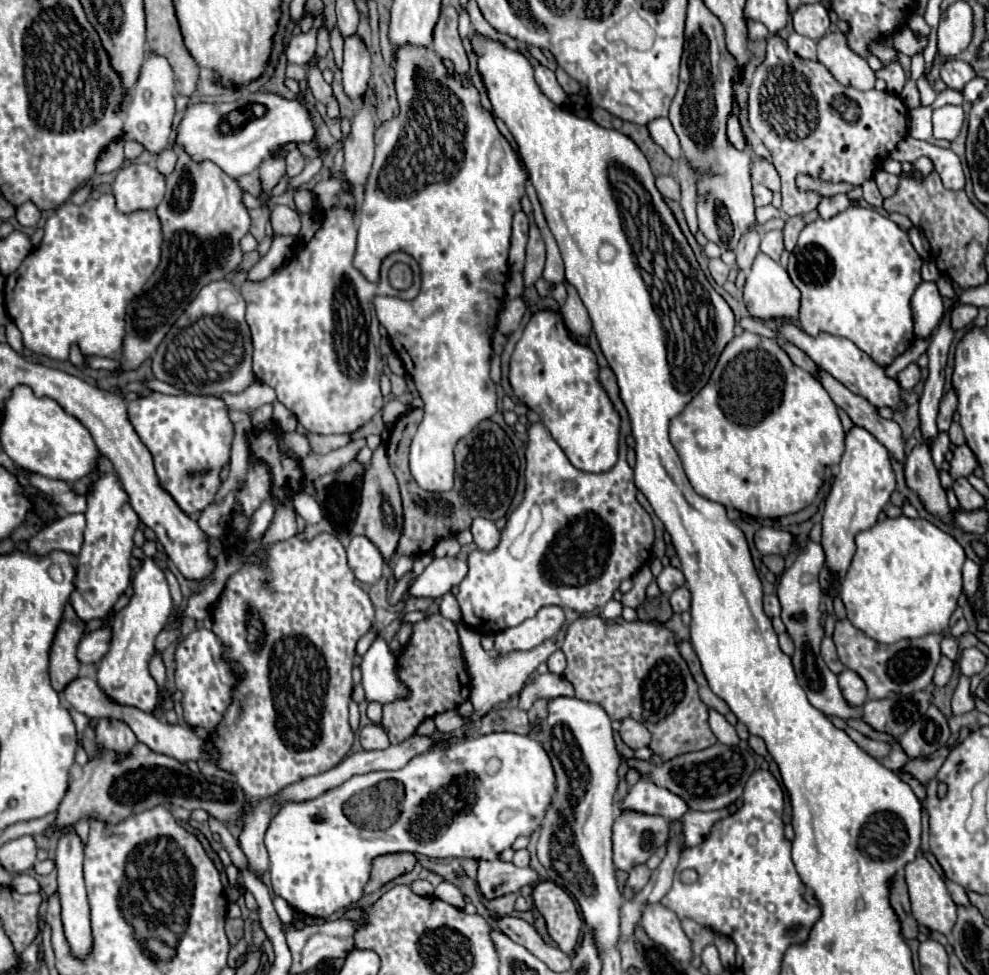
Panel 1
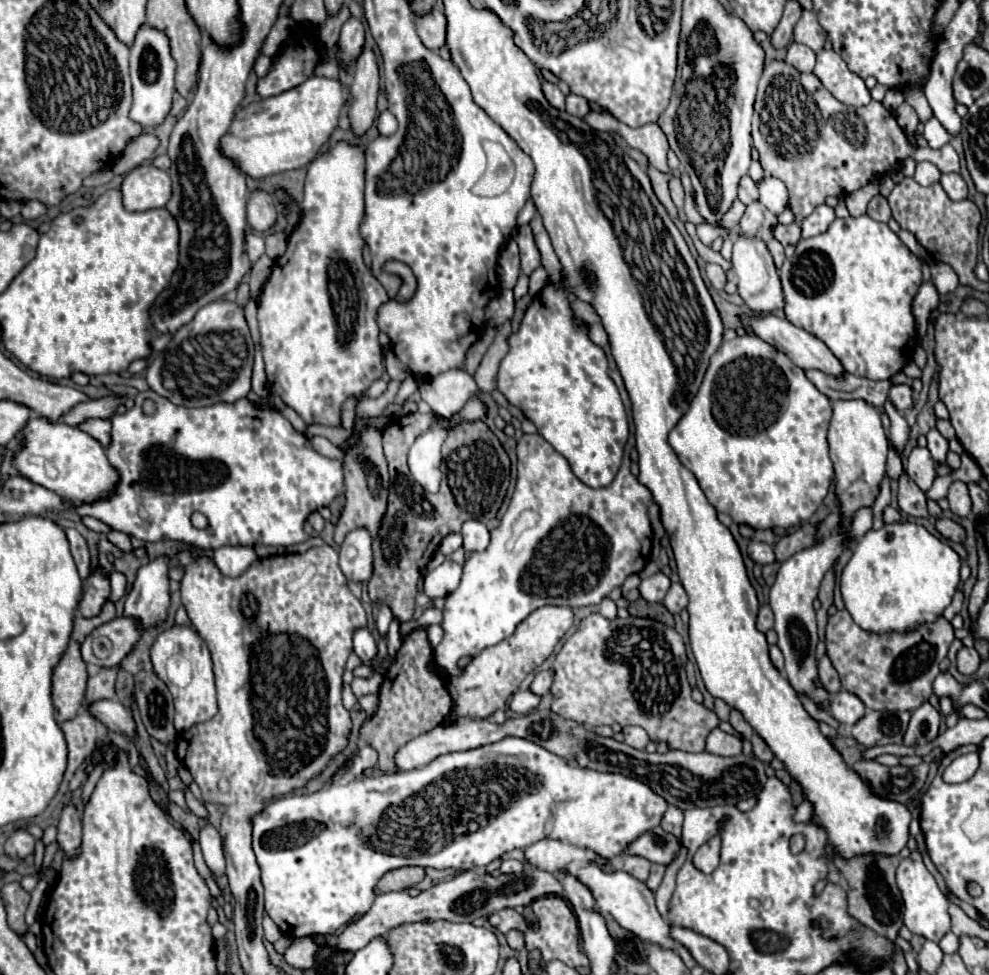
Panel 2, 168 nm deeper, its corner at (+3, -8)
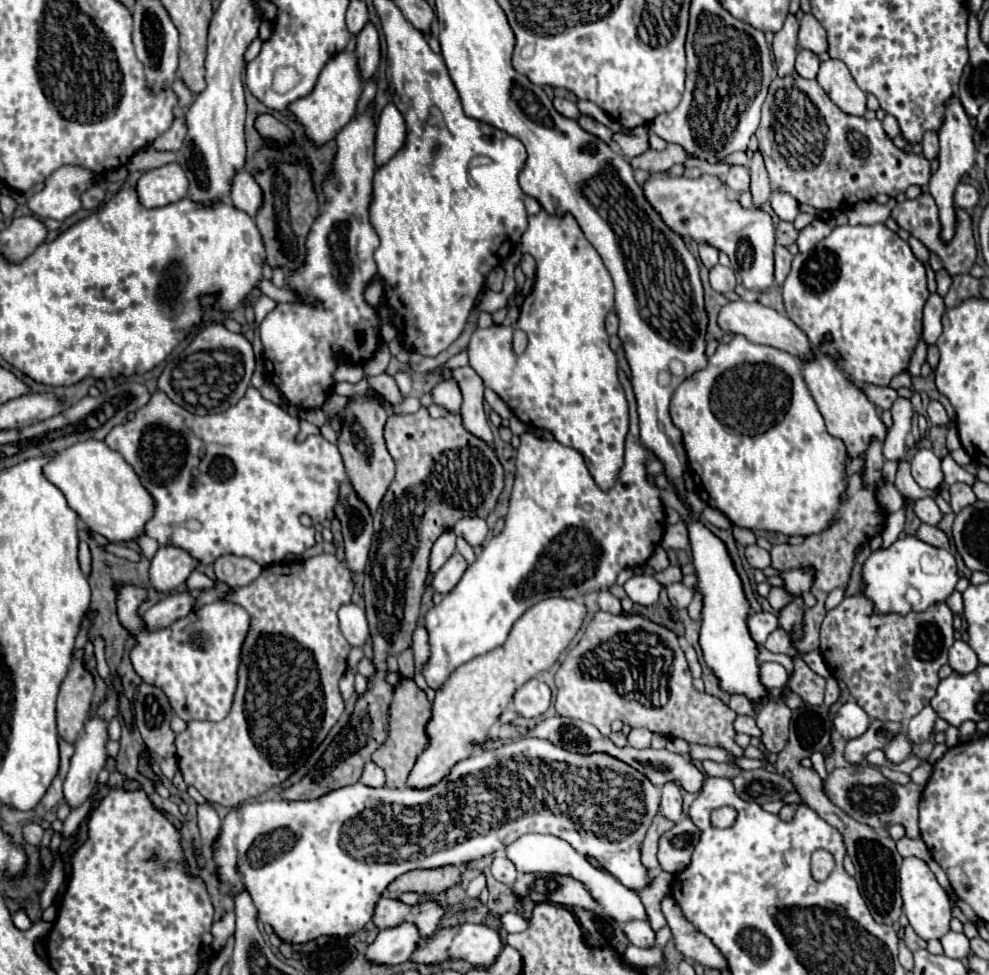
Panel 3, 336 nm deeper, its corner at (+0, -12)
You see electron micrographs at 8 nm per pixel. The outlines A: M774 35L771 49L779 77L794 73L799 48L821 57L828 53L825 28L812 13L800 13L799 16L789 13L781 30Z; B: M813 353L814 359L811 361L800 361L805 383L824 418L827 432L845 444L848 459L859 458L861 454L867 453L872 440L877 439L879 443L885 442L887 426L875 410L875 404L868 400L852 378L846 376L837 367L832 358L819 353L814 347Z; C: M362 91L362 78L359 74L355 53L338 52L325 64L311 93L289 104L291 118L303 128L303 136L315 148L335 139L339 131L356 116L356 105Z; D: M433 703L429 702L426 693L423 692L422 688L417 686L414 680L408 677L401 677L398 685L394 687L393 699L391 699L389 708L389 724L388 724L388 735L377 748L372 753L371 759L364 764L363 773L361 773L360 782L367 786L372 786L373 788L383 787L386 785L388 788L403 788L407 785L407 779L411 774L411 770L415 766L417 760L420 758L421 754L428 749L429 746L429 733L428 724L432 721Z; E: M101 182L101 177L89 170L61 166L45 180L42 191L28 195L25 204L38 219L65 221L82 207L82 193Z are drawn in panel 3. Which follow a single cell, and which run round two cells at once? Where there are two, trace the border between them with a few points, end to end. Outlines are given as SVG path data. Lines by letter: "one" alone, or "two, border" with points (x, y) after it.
A: two, border (799, 16), (799, 29), (797, 33), (797, 45), (799, 47)
B: one
C: one
D: two, border (370, 760), (384, 772), (386, 784)
E: one

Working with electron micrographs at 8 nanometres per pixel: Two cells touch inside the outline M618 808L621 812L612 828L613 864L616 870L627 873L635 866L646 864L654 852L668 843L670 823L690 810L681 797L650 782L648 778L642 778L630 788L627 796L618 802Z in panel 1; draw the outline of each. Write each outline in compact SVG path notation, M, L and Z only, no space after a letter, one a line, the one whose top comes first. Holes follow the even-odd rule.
M642 778L630 788L627 796L618 802L618 808L663 816L670 822L680 819L690 810L681 797L650 782L648 778Z
M620 810L612 828L613 864L616 870L629 872L633 867L646 864L649 857L668 843L670 821L663 816L638 813L636 810Z

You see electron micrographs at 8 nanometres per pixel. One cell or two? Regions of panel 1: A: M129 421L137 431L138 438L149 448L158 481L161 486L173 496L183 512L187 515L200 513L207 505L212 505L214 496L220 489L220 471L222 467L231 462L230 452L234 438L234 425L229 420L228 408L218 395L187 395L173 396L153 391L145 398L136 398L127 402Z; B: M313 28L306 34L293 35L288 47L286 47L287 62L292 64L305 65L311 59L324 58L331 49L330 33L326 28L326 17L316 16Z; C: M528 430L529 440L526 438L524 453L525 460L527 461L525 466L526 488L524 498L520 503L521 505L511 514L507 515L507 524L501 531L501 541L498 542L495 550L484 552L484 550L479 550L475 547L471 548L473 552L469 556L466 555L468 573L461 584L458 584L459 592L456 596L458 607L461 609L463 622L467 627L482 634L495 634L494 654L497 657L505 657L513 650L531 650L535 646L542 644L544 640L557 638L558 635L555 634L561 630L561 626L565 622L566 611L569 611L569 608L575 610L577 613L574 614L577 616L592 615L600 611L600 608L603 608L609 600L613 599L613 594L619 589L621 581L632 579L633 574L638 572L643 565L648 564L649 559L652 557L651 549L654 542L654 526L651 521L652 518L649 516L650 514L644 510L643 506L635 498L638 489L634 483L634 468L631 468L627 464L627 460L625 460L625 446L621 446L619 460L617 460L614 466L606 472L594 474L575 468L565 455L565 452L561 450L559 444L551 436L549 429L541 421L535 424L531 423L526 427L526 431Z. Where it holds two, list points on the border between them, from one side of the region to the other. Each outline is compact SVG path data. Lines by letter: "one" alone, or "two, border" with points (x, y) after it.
A: one
B: two, border (325, 26), (316, 35), (314, 49), (316, 57)
C: two, border (566, 610), (558, 605), (545, 605), (535, 615), (517, 625), (501, 629), (495, 634)

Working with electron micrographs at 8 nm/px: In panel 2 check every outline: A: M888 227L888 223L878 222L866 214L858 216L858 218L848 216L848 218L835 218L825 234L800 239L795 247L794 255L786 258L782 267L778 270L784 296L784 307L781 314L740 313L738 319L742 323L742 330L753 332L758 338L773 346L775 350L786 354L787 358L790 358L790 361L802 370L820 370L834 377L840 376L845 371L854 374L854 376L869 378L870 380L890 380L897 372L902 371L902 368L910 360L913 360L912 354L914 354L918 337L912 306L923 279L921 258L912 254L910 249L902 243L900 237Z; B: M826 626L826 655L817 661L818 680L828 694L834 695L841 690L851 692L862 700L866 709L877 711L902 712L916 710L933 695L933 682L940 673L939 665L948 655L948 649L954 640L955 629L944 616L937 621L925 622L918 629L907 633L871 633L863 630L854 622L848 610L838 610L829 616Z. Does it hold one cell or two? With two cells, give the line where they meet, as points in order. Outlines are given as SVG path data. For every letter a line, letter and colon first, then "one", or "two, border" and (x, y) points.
A: two, border (781, 315), (817, 337), (845, 370)
B: two, border (826, 654), (838, 674), (841, 689)

